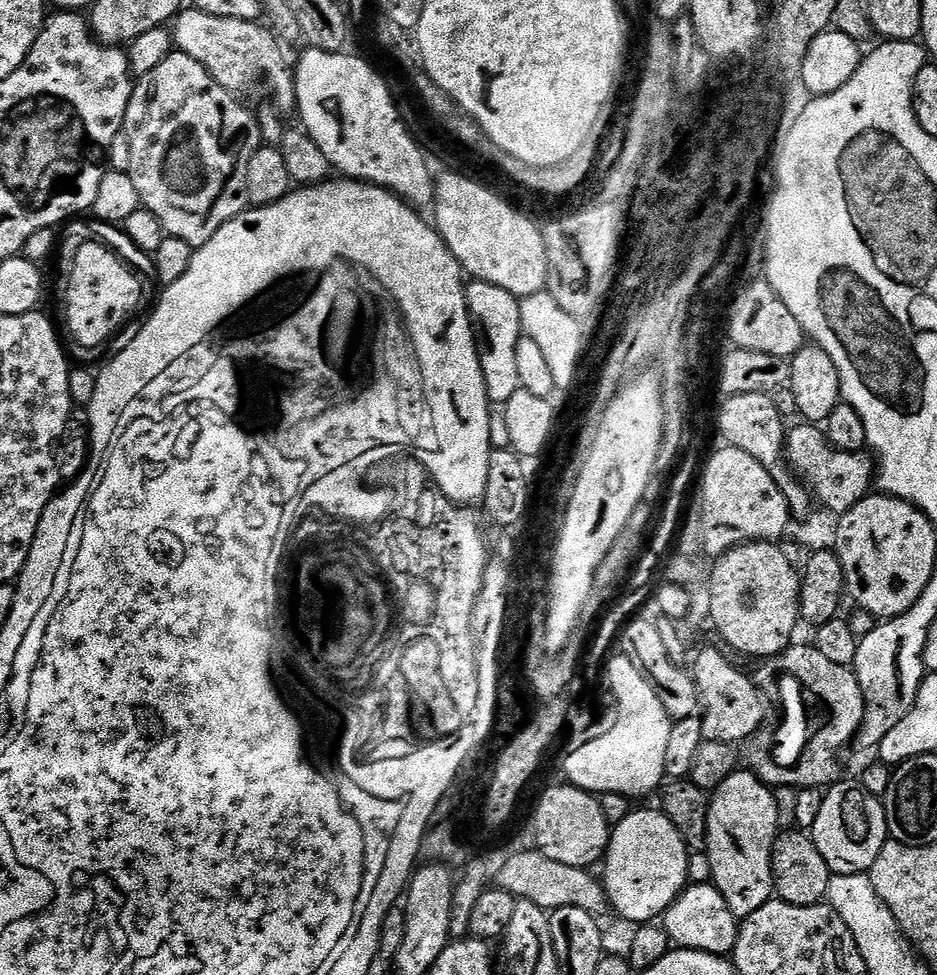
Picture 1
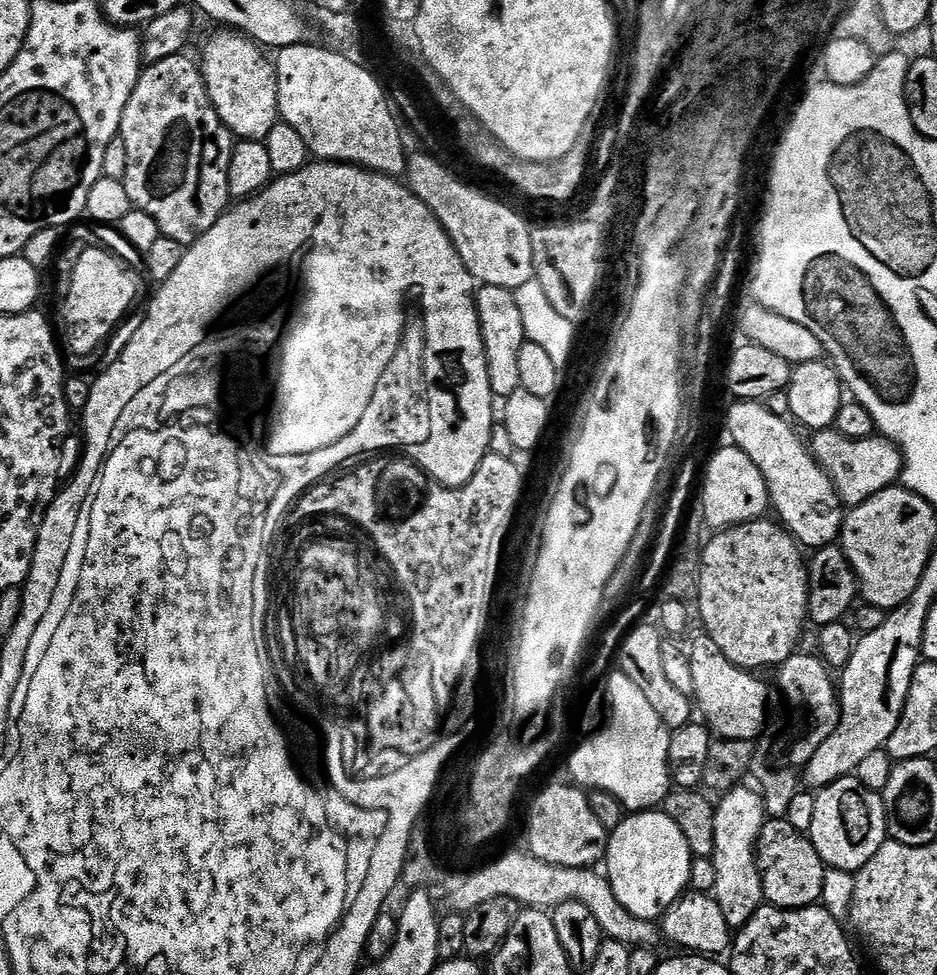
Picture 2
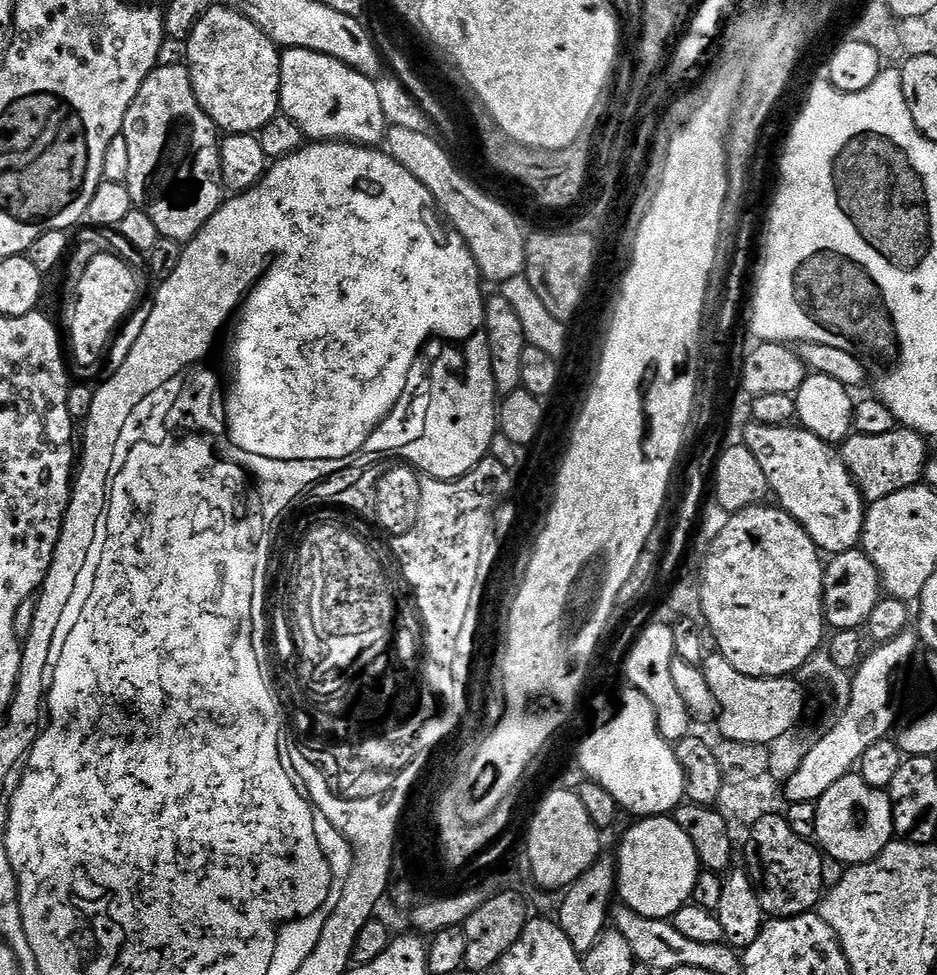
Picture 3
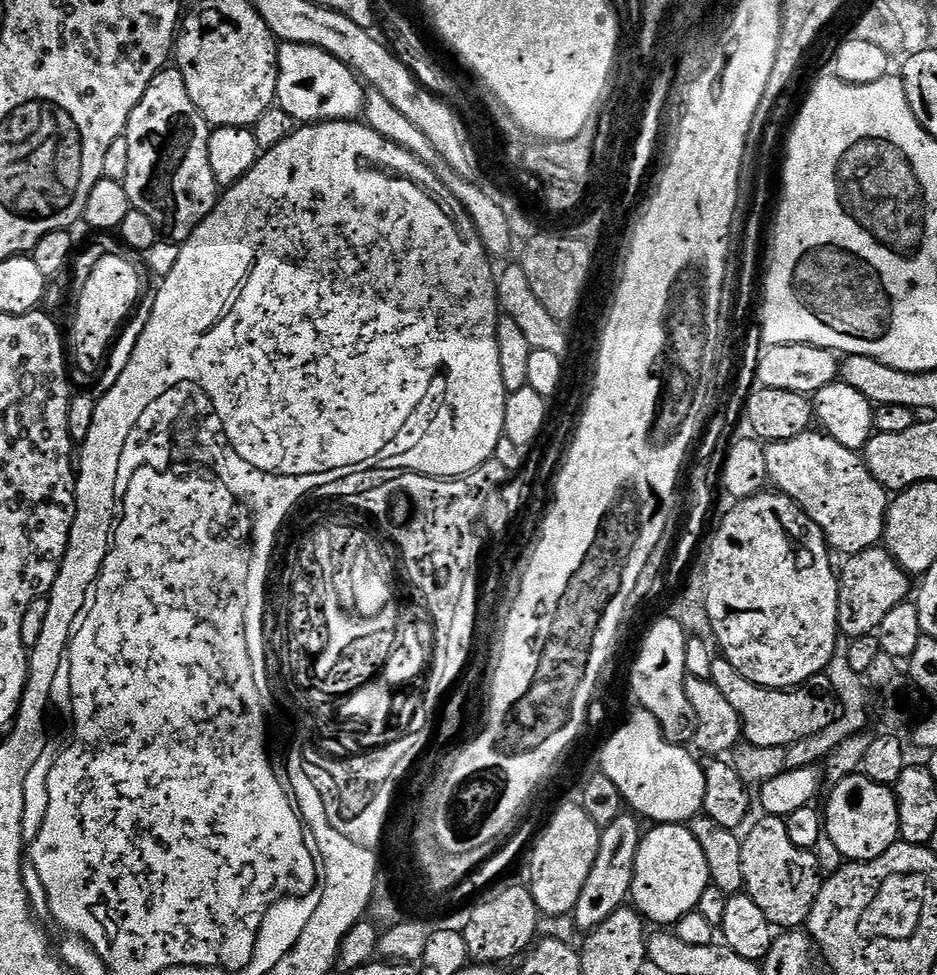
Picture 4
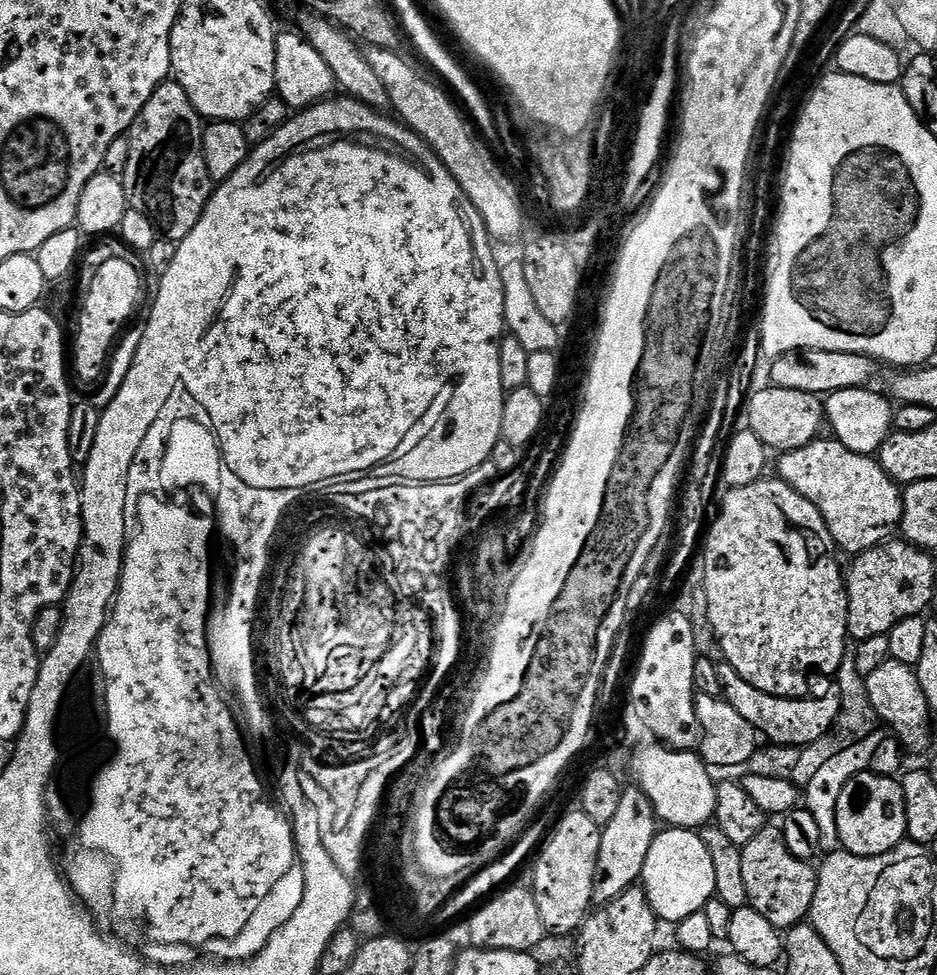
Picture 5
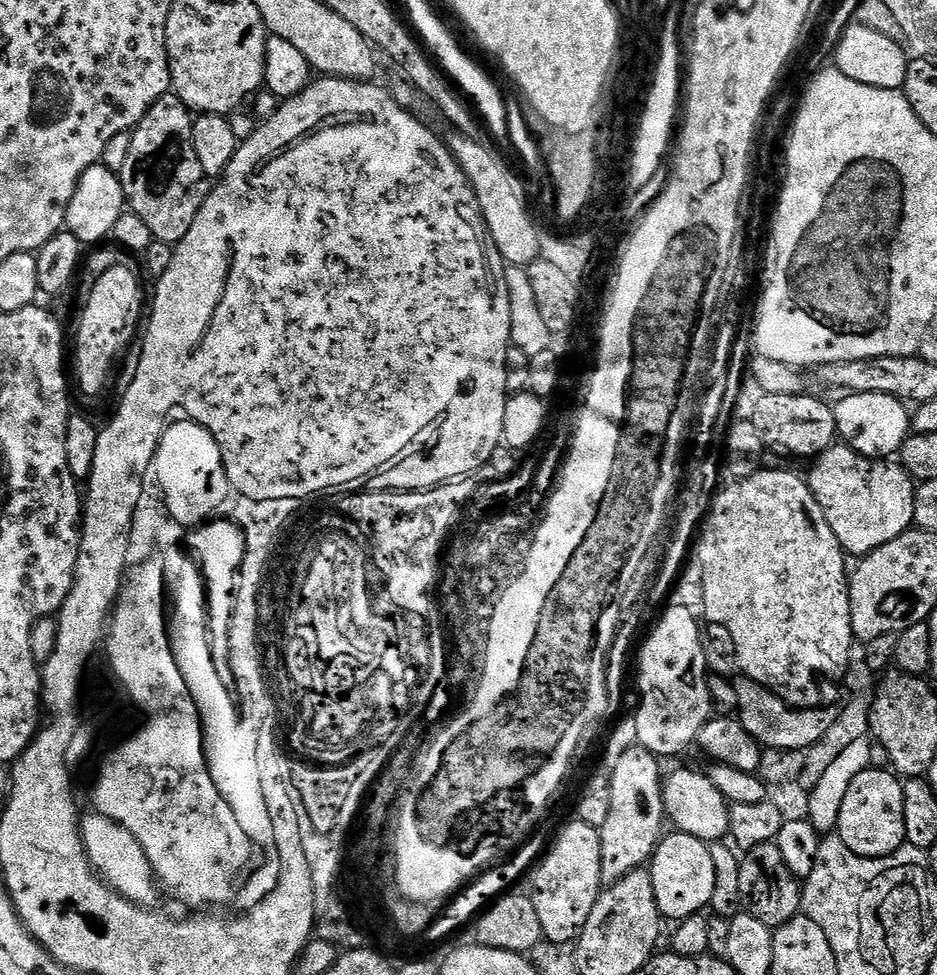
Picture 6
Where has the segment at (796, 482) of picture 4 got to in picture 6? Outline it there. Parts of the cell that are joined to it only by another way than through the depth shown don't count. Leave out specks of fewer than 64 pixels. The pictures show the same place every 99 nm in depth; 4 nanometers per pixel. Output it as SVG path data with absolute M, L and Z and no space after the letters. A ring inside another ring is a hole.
M847 446L827 448L822 455L815 457L811 464L812 469L806 472L808 489L822 506L826 522L830 522L830 530L834 530L834 538L838 538L841 548L849 557L863 558L913 527L917 481L913 480L903 464L889 462L887 459L869 460Z

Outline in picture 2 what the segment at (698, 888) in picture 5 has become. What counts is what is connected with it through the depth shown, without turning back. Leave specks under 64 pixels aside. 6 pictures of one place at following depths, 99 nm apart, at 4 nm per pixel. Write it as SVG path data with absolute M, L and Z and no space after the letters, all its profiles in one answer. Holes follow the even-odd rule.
M645 810L635 814L625 815L615 830L608 838L608 851L606 853L606 875L610 886L614 890L614 898L643 920L659 921L664 913L685 895L690 885L690 870L694 857L682 830L678 830L678 822L670 818L663 810Z

